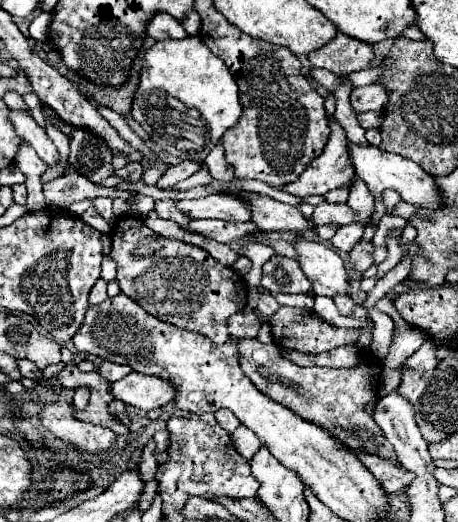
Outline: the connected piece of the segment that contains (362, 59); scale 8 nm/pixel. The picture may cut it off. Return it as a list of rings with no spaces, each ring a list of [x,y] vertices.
[[[337,33],[325,47],[307,55],[313,67],[323,67],[335,75],[347,77],[353,71],[373,65],[373,45]]]

